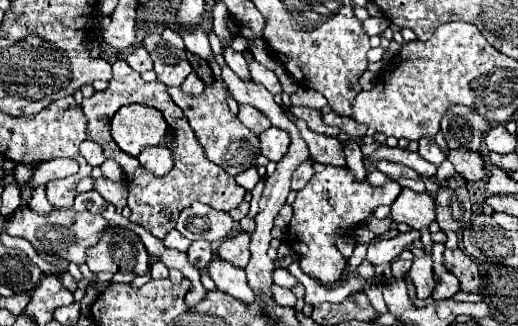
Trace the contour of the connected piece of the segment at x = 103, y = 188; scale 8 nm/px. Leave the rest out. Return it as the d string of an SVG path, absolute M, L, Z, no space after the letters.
M101 176L99 180L95 180L95 190L107 202L111 202L115 208L125 208L127 206L127 188L125 188L125 182L111 182L111 180Z

